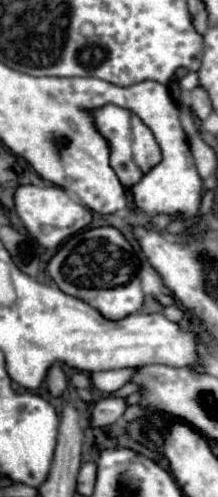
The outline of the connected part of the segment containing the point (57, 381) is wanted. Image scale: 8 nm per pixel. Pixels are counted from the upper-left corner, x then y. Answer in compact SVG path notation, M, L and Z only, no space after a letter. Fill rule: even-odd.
M55 364L55 366L49 368L47 388L49 388L49 394L55 396L55 398L59 398L59 396L65 392L65 388L67 388L67 376L65 376L65 372L61 370L59 364Z

